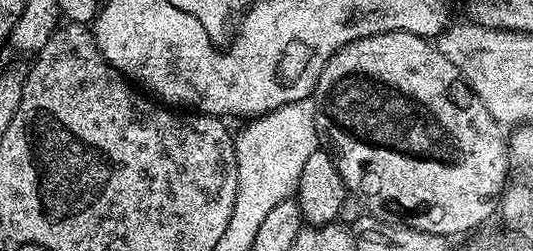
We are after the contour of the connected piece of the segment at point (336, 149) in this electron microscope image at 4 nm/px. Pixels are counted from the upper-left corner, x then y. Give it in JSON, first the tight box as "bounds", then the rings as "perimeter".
{"bounds":[311,33,511,235],"perimeter":[[[376,33],[370,37],[353,41],[349,45],[344,45],[329,60],[327,67],[323,67],[323,75],[319,75],[317,86],[311,94],[311,100],[315,107],[315,123],[320,140],[327,146],[333,160],[337,162],[337,170],[343,179],[346,190],[352,196],[354,193],[373,212],[370,214],[376,220],[400,223],[402,226],[418,229],[424,233],[465,235],[484,226],[488,222],[485,220],[495,213],[495,206],[507,185],[505,176],[511,173],[511,158],[506,134],[503,132],[502,126],[498,125],[487,111],[487,107],[483,107],[481,100],[473,94],[473,88],[463,80],[455,63],[443,59],[443,55],[437,50],[437,46],[432,40],[414,33]]]}

